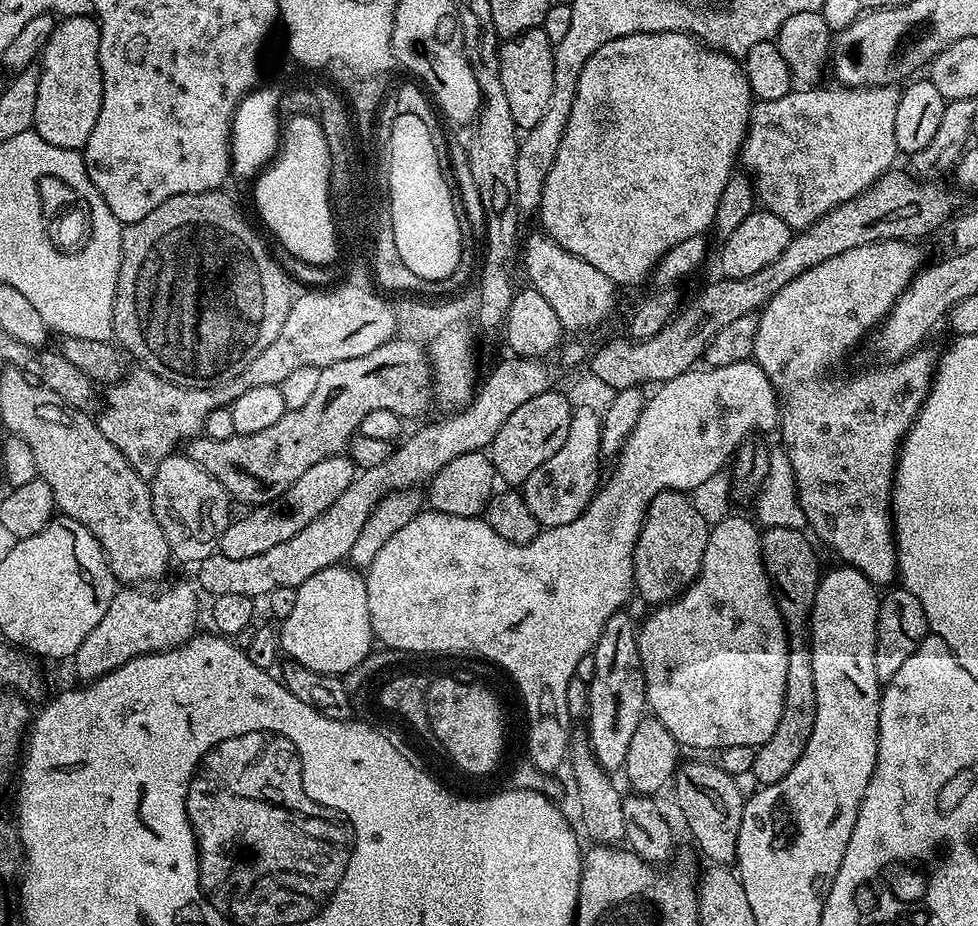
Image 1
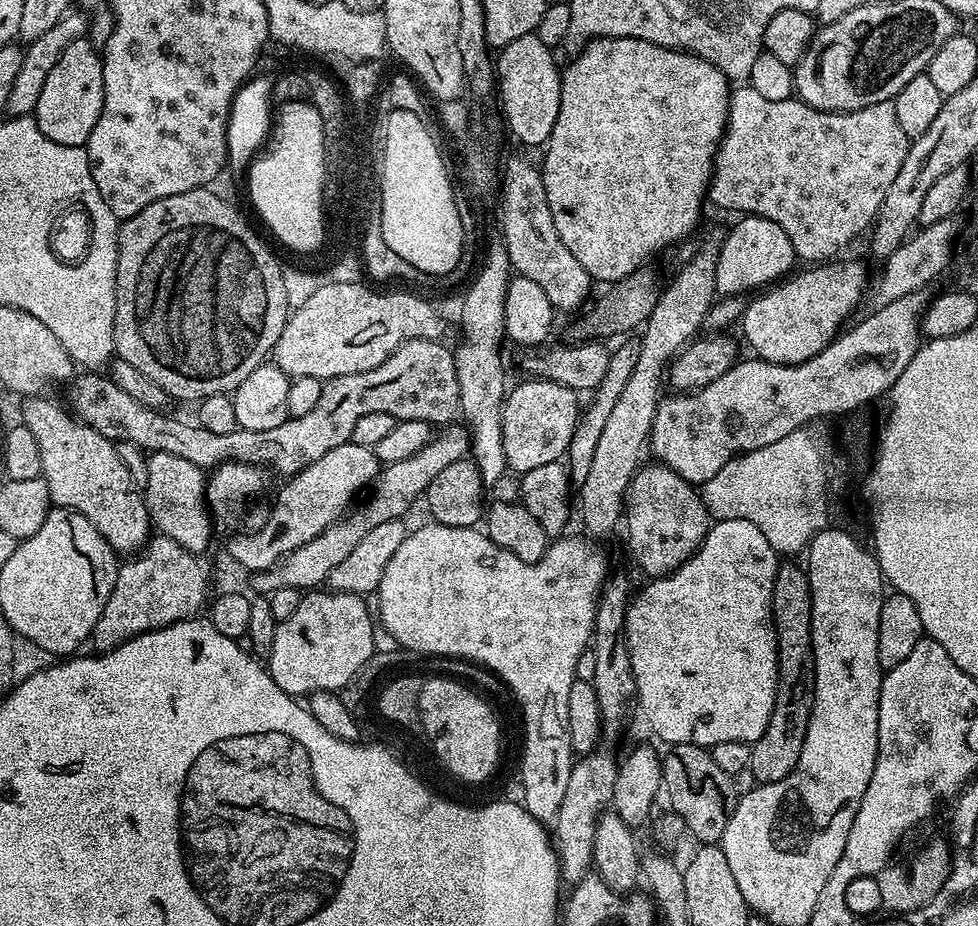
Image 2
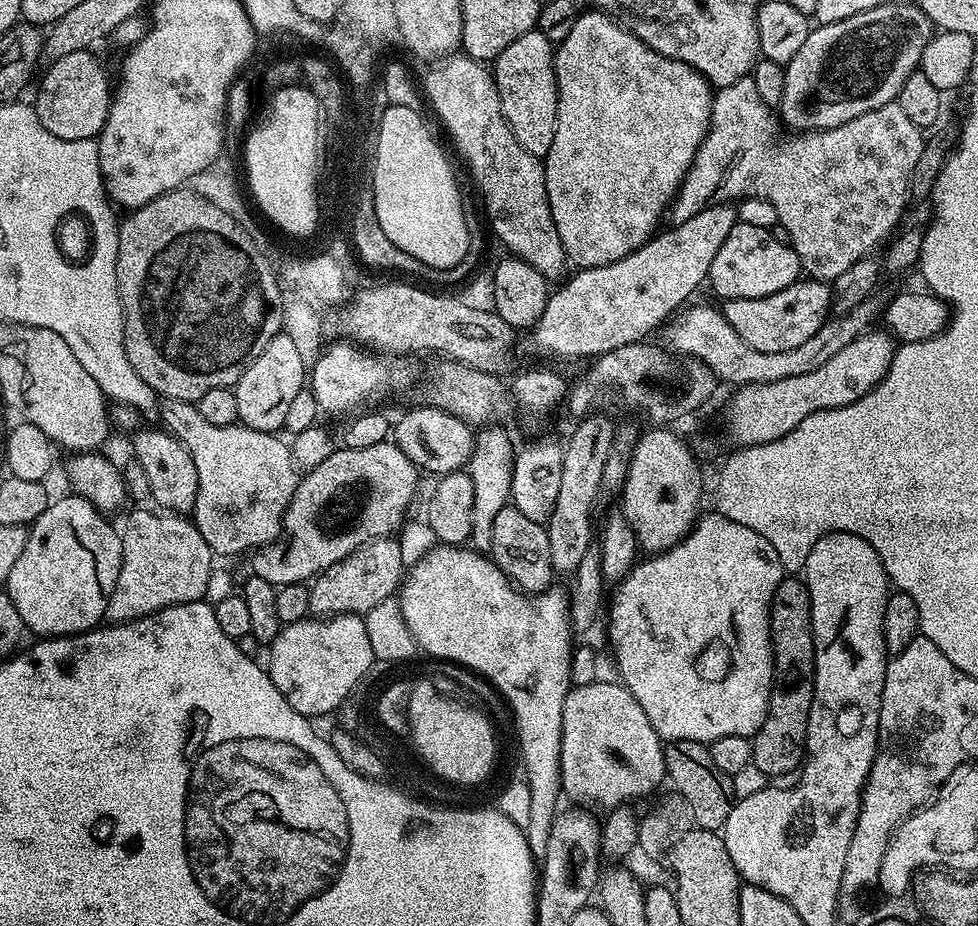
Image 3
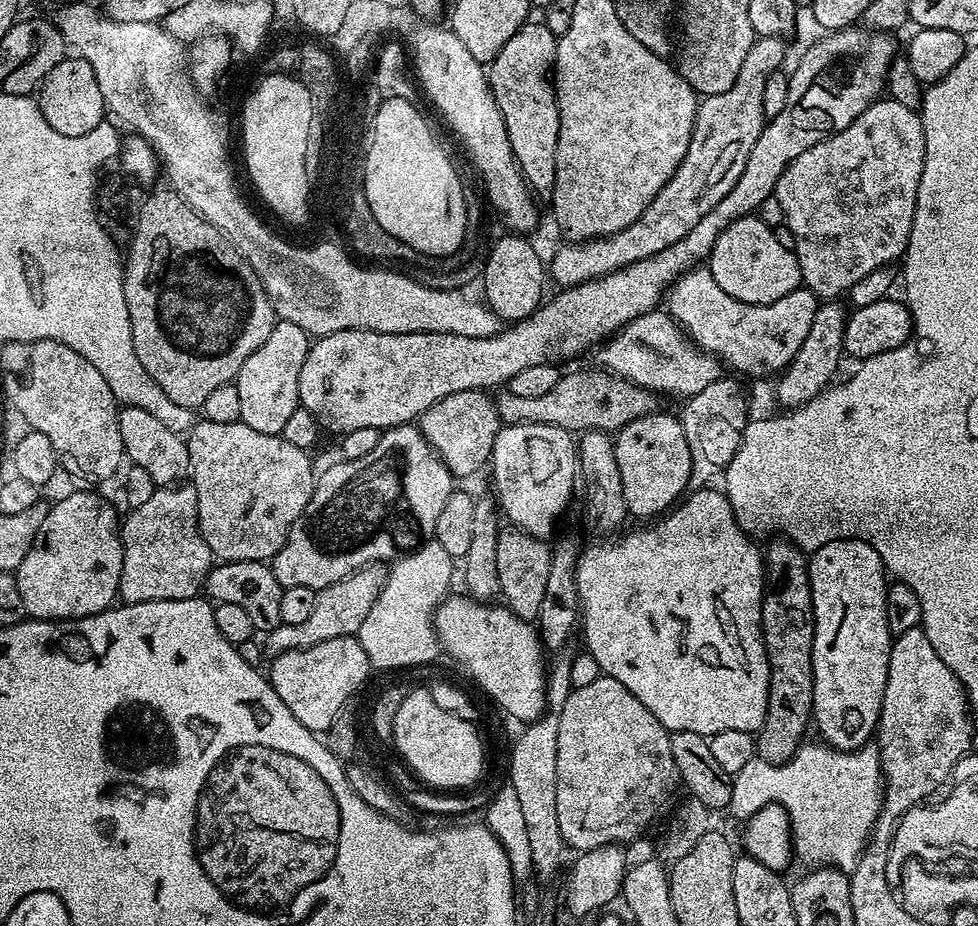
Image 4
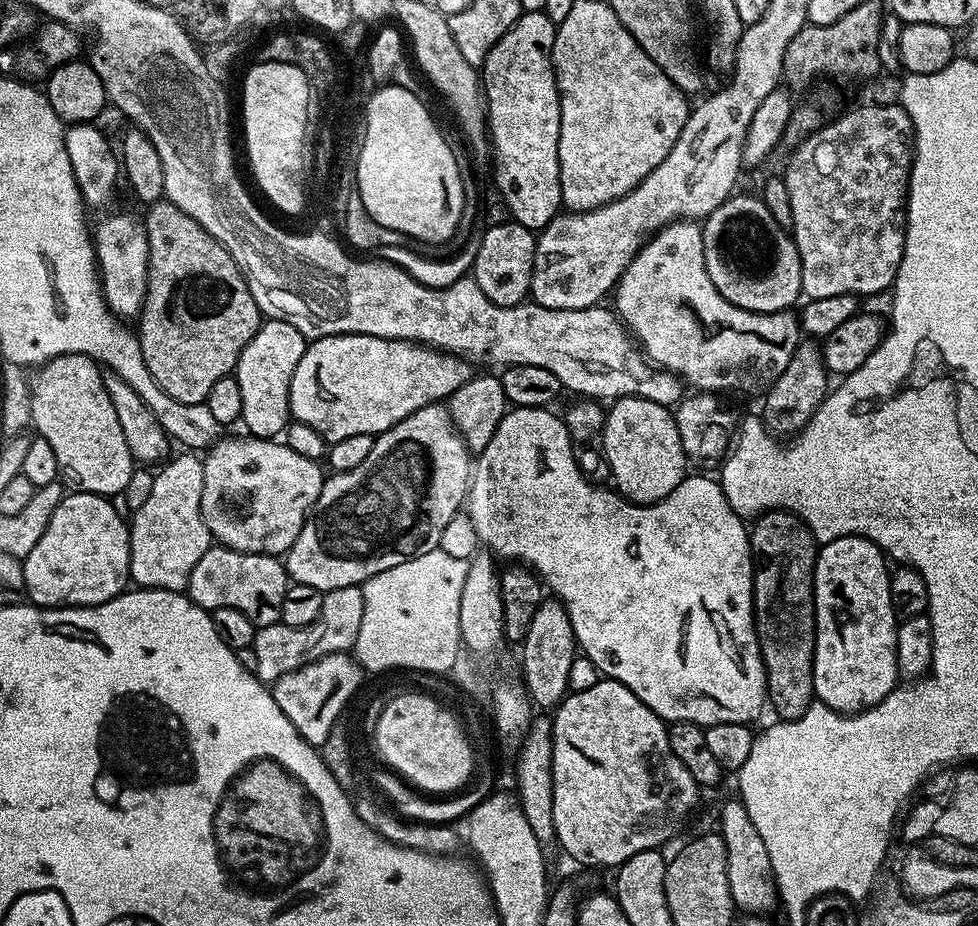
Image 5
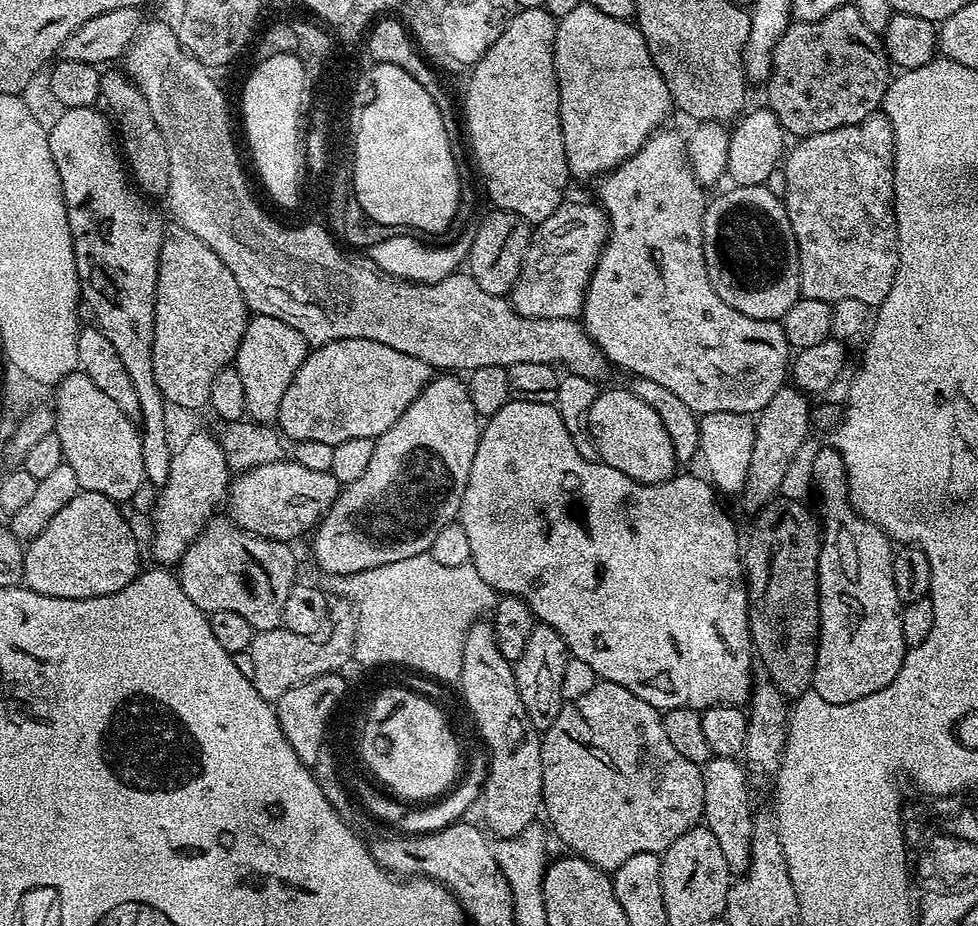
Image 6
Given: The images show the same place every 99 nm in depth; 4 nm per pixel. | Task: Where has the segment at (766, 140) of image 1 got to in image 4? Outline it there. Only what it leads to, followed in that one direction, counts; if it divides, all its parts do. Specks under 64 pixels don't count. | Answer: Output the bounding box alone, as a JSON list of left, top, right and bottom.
[550,50,926,302]

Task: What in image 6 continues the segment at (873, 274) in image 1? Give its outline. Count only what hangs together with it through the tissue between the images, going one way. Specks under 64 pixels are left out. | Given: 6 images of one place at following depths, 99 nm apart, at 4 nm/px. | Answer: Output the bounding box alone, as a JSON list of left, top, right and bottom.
[582,126,790,414]

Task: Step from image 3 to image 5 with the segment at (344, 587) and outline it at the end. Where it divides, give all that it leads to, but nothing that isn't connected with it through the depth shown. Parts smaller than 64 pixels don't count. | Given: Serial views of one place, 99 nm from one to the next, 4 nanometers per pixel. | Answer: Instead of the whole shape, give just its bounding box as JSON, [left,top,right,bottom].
[252,586,364,686]

